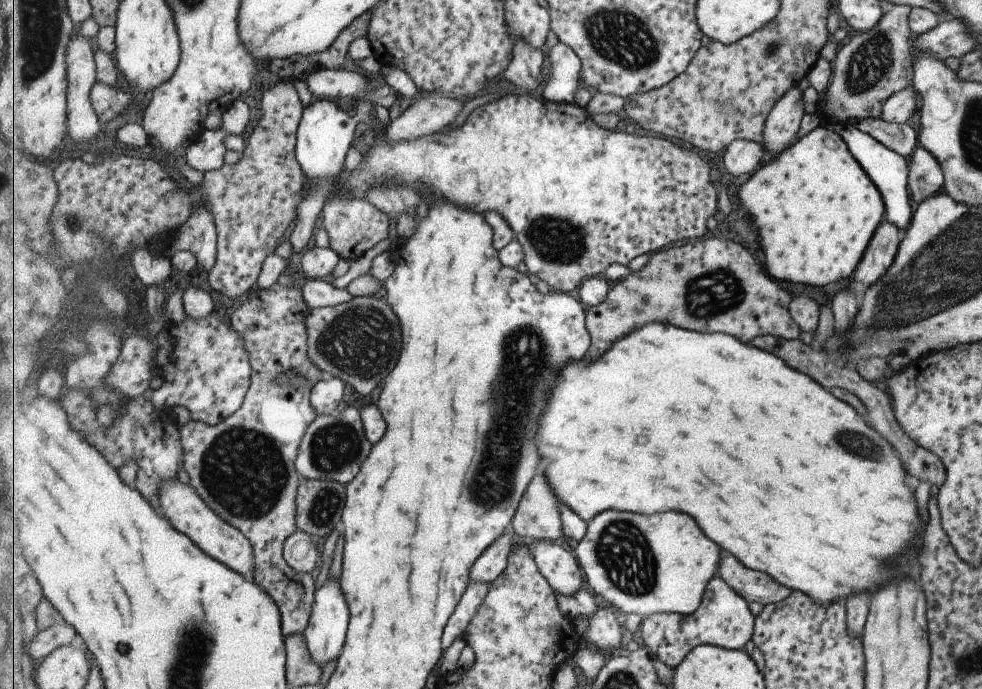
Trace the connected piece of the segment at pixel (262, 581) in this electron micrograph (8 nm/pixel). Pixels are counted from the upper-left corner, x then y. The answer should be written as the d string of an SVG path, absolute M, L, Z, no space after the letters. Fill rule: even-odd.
M295 281L293 286L290 286L289 283L287 286L281 286L280 282L277 282L277 284L275 284L275 286L271 287L270 289L261 289L260 287L257 287L255 290L253 290L253 292L249 293L247 300L242 304L241 307L231 314L231 319L229 320L232 328L244 337L244 348L248 351L249 360L253 368L250 382L250 391L247 393L245 402L237 412L234 412L233 415L227 417L219 424L208 425L204 422L201 422L200 420L193 419L191 416L191 419L188 420L188 423L185 423L182 426L181 430L182 443L184 444L185 450L185 466L183 468L184 476L198 492L198 495L203 497L203 500L206 501L206 503L210 505L210 507L214 509L214 511L218 513L220 517L222 517L225 521L230 522L232 525L235 525L235 528L242 530L243 534L245 534L245 536L247 536L247 538L249 538L249 540L254 544L254 549L256 552L256 567L258 570L254 573L255 576L253 580L261 585L262 589L266 593L269 593L270 597L278 604L279 610L282 612L283 632L287 637L293 636L297 633L304 634L304 632L307 630L307 627L310 626L310 618L314 612L314 604L316 601L315 578L313 578L310 573L299 572L298 570L295 570L290 564L287 564L283 551L287 538L289 538L289 536L298 530L296 519L298 514L298 488L302 482L303 476L301 476L300 472L298 471L296 460L298 459L298 454L302 446L302 440L307 434L307 429L319 416L318 410L312 403L312 388L321 379L327 376L327 374L323 373L321 369L315 367L311 362L311 359L308 358L308 334L306 329L306 318L309 316L311 308L308 303L304 301L302 295L303 288L304 286L300 281ZM287 371L297 371L302 376L301 379L309 381L310 384L307 387L293 387L292 385L283 385L282 383L279 383L278 378L281 375L284 375Z

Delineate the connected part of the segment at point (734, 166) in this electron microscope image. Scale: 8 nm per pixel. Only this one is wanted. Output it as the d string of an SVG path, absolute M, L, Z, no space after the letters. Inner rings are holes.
M735 139L724 153L724 164L726 170L733 176L751 174L759 164L768 160L770 155L766 146L760 142Z

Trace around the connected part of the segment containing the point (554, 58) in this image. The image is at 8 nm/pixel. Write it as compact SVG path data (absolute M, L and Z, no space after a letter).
M560 40L548 54L551 76L543 86L543 98L554 103L561 101L575 103L575 93L581 82L582 60L570 46Z

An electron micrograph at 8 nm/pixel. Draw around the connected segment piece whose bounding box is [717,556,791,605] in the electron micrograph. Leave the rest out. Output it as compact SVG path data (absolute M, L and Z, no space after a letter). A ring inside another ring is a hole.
M735 556L723 558L723 564L719 567L717 576L723 577L727 584L746 597L748 602L768 605L785 599L791 592L791 589L775 584L771 576L749 570Z

